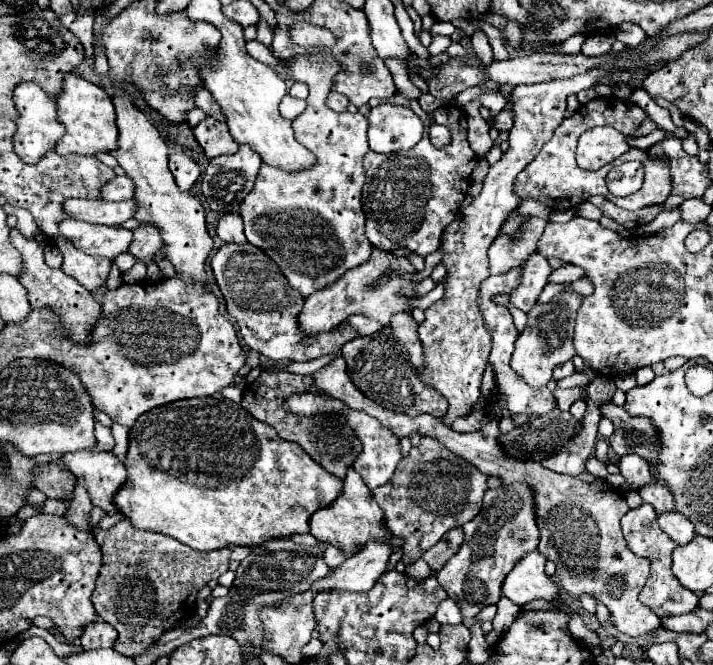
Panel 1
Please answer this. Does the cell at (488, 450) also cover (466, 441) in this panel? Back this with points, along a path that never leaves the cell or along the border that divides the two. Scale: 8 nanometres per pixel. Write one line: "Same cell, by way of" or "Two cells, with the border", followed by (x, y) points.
Same cell, by way of (477, 445)

